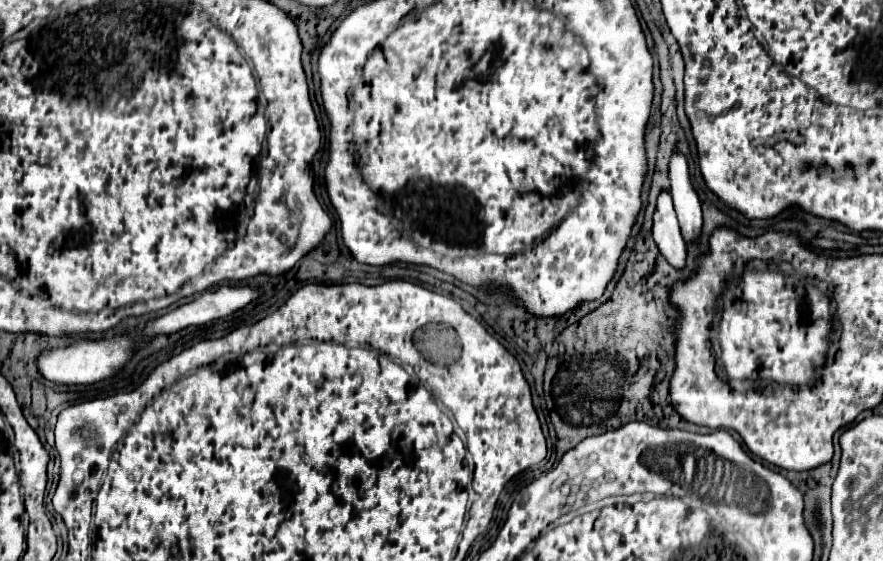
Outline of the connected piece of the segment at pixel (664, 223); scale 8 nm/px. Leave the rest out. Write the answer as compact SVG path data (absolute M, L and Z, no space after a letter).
M662 190L656 200L654 212L654 226L652 226L654 242L658 244L660 252L674 268L682 268L686 260L686 244L680 232L680 224L672 206L672 196L668 190Z

